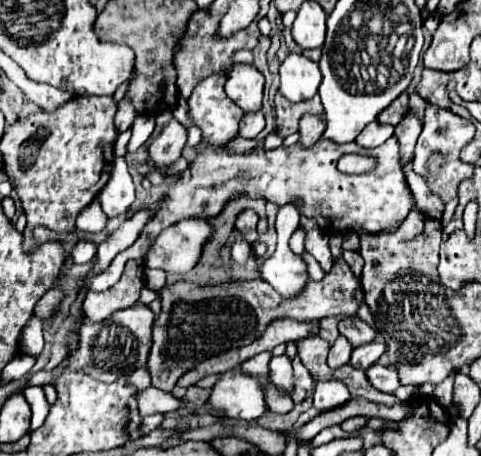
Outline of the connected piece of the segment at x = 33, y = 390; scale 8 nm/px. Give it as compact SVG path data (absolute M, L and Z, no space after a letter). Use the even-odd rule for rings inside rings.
M31 386L31 388L25 388L23 394L29 398L29 406L33 410L33 420L31 420L29 431L37 430L43 424L45 416L49 414L49 404L45 400L43 388L41 386Z

